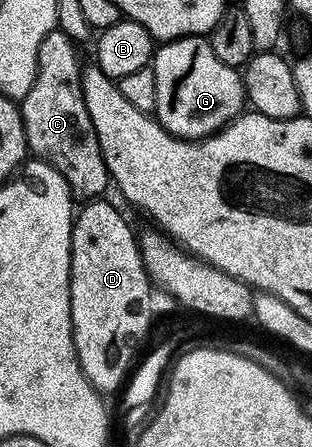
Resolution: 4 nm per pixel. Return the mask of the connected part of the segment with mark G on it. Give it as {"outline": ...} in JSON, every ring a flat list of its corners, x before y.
{"outline":[[183,36,180,40,160,43,153,53,153,67,157,78,154,119,178,140,203,140,221,131,244,111,243,77,213,54,210,39]]}

